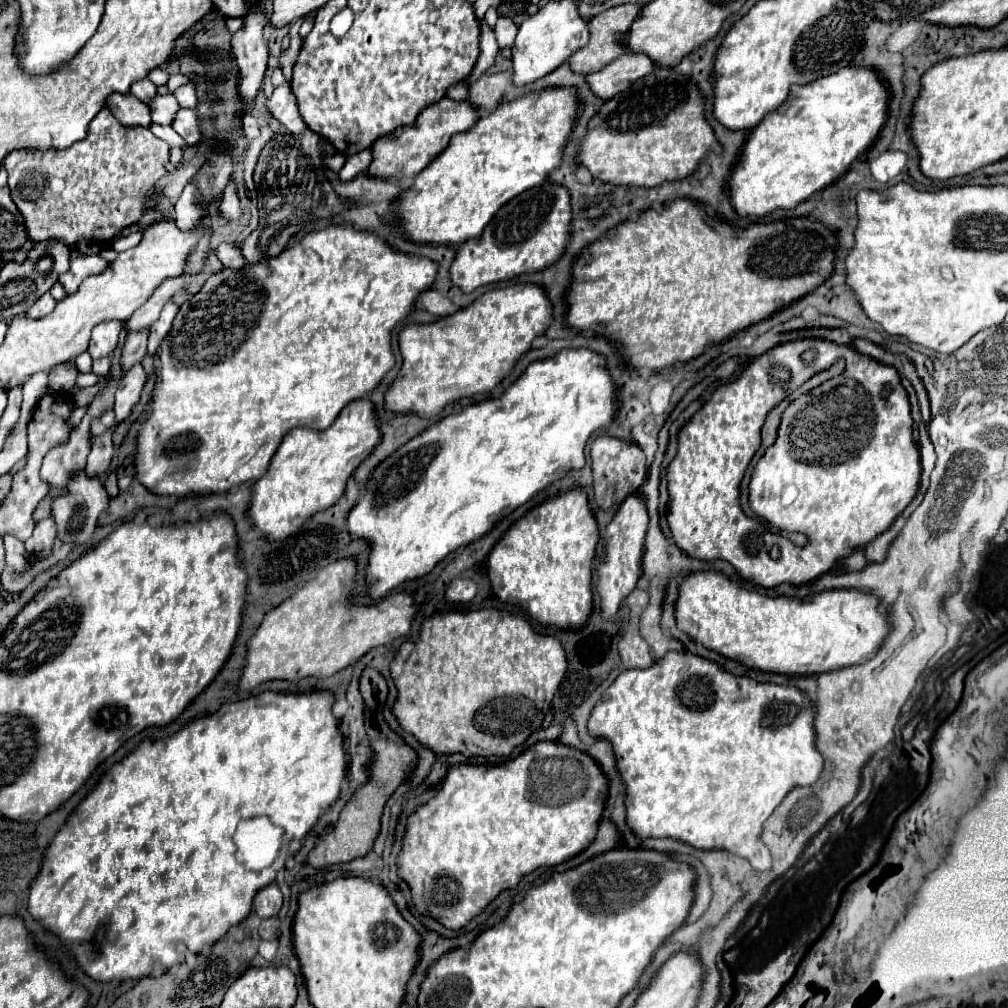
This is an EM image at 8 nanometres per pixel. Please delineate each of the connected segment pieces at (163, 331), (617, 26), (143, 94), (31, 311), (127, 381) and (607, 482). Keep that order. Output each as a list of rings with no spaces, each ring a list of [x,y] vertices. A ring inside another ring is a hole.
[[[167,301],[165,307],[163,307],[163,311],[161,311],[161,315],[159,315],[159,319],[149,327],[149,349],[147,349],[147,351],[149,351],[151,355],[157,353],[161,341],[163,341],[165,335],[169,333],[171,323],[173,323],[177,311],[179,311],[179,305],[175,305],[173,301]]]
[[[617,5],[613,9],[607,9],[605,13],[599,13],[595,17],[589,19],[589,43],[585,47],[581,47],[577,53],[573,53],[573,57],[569,57],[569,69],[575,73],[593,73],[597,69],[603,69],[609,61],[613,61],[615,57],[621,55],[621,45],[615,41],[617,33],[627,33],[629,25],[637,19],[641,5]]]
[[[141,79],[141,81],[135,81],[129,89],[129,93],[133,93],[137,99],[141,99],[143,103],[149,105],[149,101],[157,95],[157,87],[149,81],[149,79]]]
[[[45,293],[45,295],[41,295],[41,297],[27,309],[27,315],[33,317],[33,319],[45,317],[45,315],[49,315],[49,313],[53,311],[55,305],[57,305],[57,301],[55,301],[49,293]]]
[[[141,363],[133,365],[125,373],[125,377],[121,379],[121,387],[115,393],[115,407],[113,407],[113,411],[115,411],[117,421],[123,421],[131,413],[133,405],[139,401],[139,395],[141,395],[141,389],[145,385],[145,379],[147,379],[147,373],[143,371]]]
[[[597,437],[591,445],[591,473],[593,473],[593,491],[595,491],[595,503],[601,509],[611,509],[621,505],[621,501],[633,493],[639,491],[647,477],[645,467],[645,453],[639,449],[637,443],[623,441],[617,437]]]

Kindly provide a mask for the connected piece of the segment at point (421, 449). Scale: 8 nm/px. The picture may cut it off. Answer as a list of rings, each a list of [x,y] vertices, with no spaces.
[[[567,349],[567,351],[559,351],[557,355],[543,359],[543,361],[535,361],[531,363],[523,375],[519,379],[515,379],[501,397],[495,399],[487,399],[481,401],[477,405],[465,407],[461,413],[453,413],[437,423],[433,423],[431,427],[427,427],[423,433],[415,435],[413,439],[409,439],[405,445],[401,445],[397,451],[393,451],[387,459],[383,459],[375,471],[371,473],[365,489],[361,491],[357,503],[351,507],[351,511],[347,513],[347,529],[353,537],[357,539],[365,539],[369,545],[369,561],[365,567],[365,581],[367,581],[367,595],[373,599],[379,599],[383,595],[387,595],[393,587],[411,581],[411,579],[419,579],[423,575],[427,575],[443,557],[447,557],[451,551],[455,551],[457,547],[469,545],[471,541],[479,539],[481,535],[485,535],[487,531],[491,531],[495,527],[497,521],[501,521],[501,517],[513,513],[519,505],[527,503],[533,495],[537,495],[541,489],[545,489],[547,485],[551,485],[553,481],[565,477],[569,471],[573,469],[581,469],[585,465],[585,443],[591,437],[591,433],[595,433],[601,427],[607,427],[617,411],[617,389],[609,377],[609,371],[605,369],[605,357],[593,353],[591,349]]]

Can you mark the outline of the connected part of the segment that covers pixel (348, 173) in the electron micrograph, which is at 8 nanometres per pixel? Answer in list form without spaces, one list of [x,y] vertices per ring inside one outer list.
[[[365,149],[361,151],[361,153],[357,153],[357,155],[351,155],[349,159],[347,159],[347,163],[343,165],[343,169],[339,171],[339,179],[341,181],[351,181],[351,179],[355,179],[359,173],[363,173],[367,169],[367,165],[369,165],[369,149]]]

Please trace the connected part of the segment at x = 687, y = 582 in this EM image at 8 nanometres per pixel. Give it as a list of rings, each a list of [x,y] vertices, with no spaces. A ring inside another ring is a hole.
[[[721,571],[689,573],[681,579],[679,595],[675,601],[675,621],[677,627],[695,643],[701,643],[703,647],[717,651],[729,659],[735,659],[745,667],[781,675],[819,675],[867,661],[877,653],[891,629],[887,615],[879,609],[877,597],[865,591],[833,589],[817,593],[809,601],[793,597],[767,597],[757,595],[749,589],[741,589]]]

